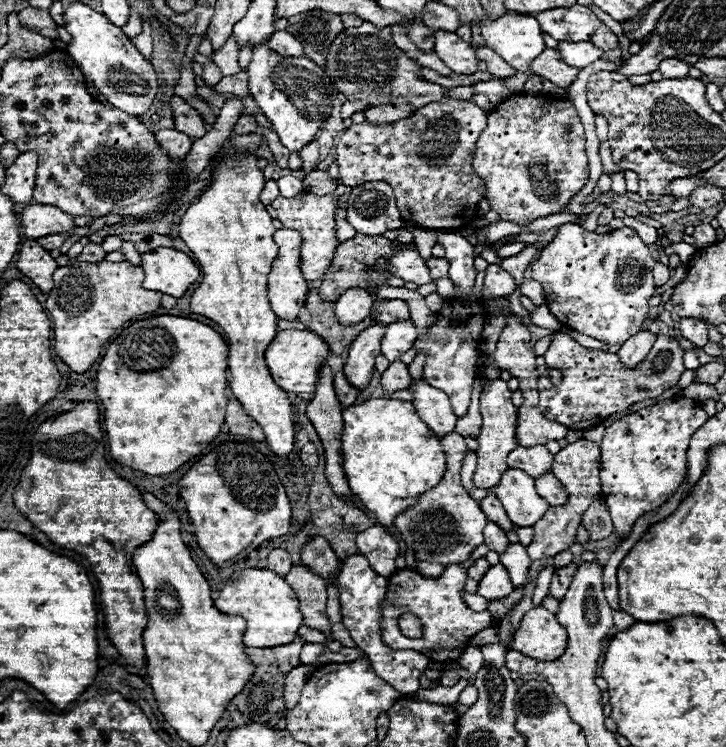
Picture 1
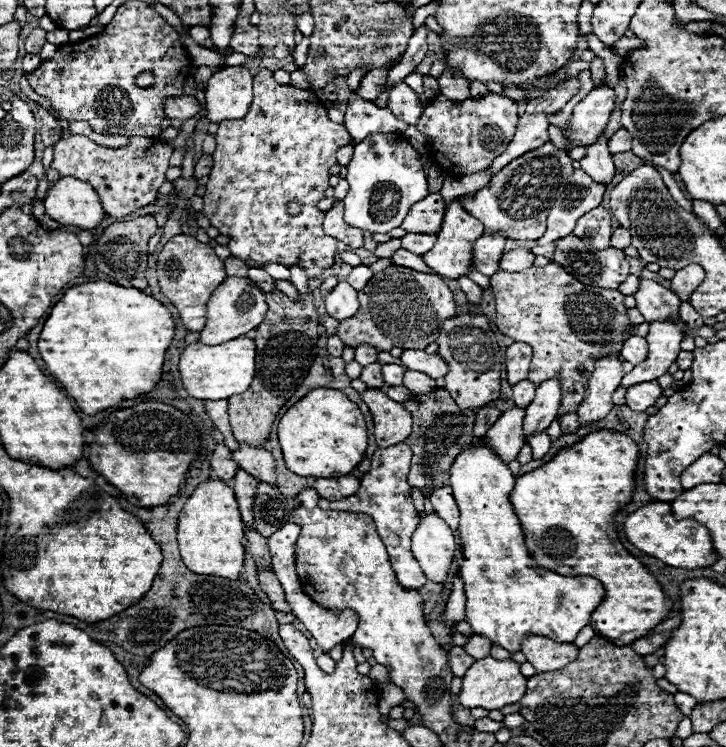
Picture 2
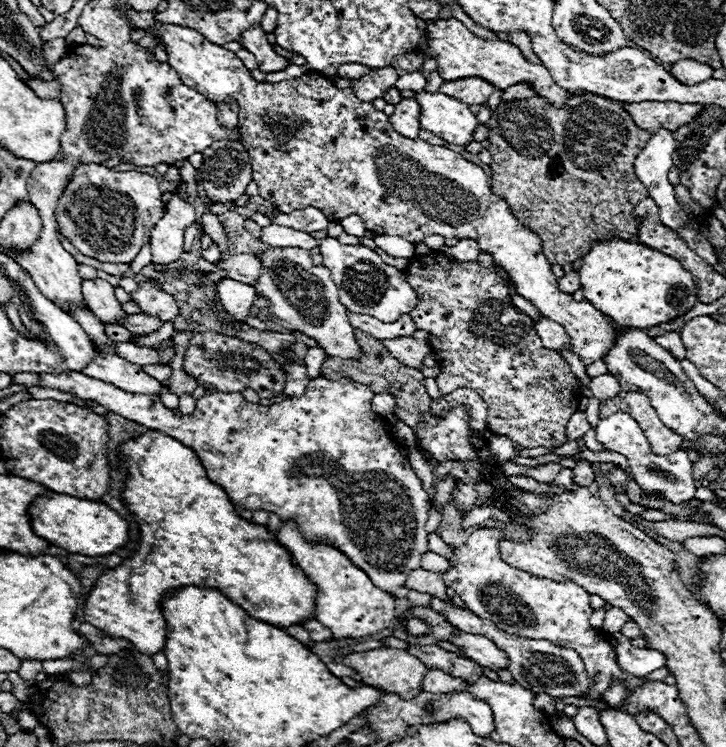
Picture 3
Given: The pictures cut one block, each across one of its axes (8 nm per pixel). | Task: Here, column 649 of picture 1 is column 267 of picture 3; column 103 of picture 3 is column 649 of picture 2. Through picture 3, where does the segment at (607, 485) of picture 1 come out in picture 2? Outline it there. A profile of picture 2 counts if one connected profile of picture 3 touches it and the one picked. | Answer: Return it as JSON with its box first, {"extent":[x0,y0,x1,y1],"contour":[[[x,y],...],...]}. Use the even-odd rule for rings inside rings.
{"extent":[626,380,662,412],"contour":[[[656,380],[652,382],[640,382],[628,388],[626,392],[626,406],[636,410],[636,412],[644,412],[648,406],[654,406],[654,402],[660,398],[662,388],[658,386]]]}

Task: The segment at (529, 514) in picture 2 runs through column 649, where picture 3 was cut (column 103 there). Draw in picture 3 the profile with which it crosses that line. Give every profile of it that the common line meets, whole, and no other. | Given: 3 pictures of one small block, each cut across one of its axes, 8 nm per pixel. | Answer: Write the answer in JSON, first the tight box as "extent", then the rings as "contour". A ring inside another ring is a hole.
{"extent":[84,430,316,656],"contour":[[[148,430],[144,436],[136,436],[136,440],[120,444],[118,458],[124,460],[126,468],[126,482],[120,498],[140,526],[140,542],[130,558],[116,568],[104,570],[96,580],[84,604],[84,618],[88,624],[108,632],[108,636],[124,636],[124,640],[132,640],[138,652],[148,652],[152,656],[166,644],[166,622],[160,598],[164,592],[182,586],[216,588],[244,608],[252,618],[274,626],[292,626],[300,624],[300,620],[314,618],[316,586],[298,566],[292,564],[290,554],[276,542],[268,528],[246,522],[236,514],[224,488],[210,482],[206,476],[194,450],[162,432]]]}

